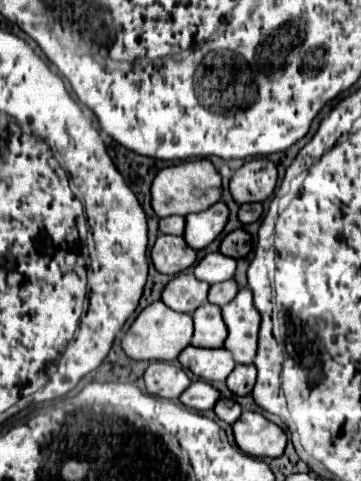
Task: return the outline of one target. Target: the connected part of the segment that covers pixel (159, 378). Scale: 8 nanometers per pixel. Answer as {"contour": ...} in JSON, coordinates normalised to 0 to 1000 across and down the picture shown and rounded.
{"contour":[[[416,753],[416,761],[399,773],[399,794],[416,819],[465,827],[465,832],[488,832],[504,819],[504,811],[521,807],[526,786],[488,757]]]}

